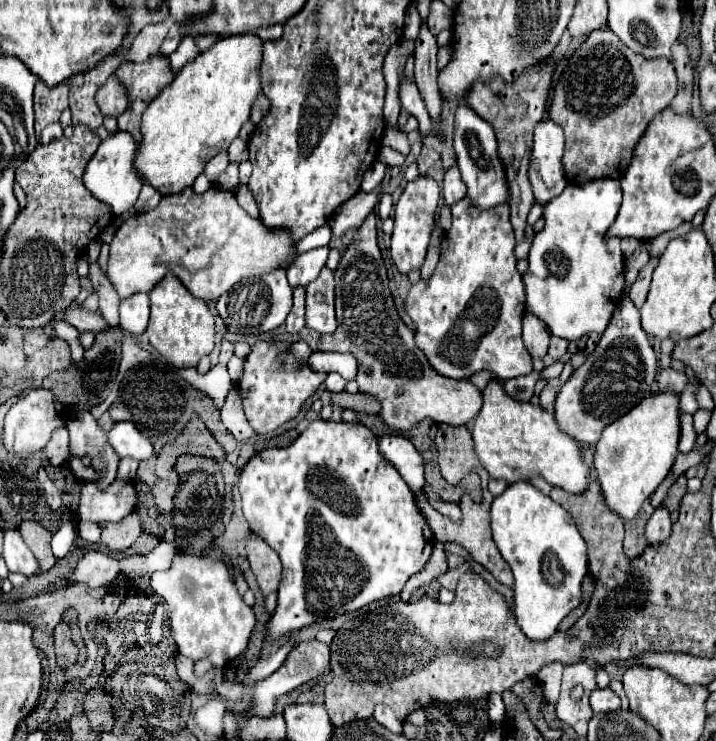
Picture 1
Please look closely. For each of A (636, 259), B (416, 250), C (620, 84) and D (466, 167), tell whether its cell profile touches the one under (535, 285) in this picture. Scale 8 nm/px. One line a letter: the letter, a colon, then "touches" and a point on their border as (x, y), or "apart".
A: touches (624, 274)
B: apart
C: touches (594, 179)
D: apart

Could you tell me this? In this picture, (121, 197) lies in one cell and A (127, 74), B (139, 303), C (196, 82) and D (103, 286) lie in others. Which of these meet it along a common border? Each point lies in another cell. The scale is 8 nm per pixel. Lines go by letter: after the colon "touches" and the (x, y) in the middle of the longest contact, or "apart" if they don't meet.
A: touches (129, 134)
B: apart
C: touches (134, 164)
D: apart

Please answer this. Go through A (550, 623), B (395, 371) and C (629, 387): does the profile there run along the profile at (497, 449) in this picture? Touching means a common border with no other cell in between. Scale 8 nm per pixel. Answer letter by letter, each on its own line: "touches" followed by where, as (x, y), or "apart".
A: touches (519, 481)
B: touches (481, 407)
C: touches (562, 430)

